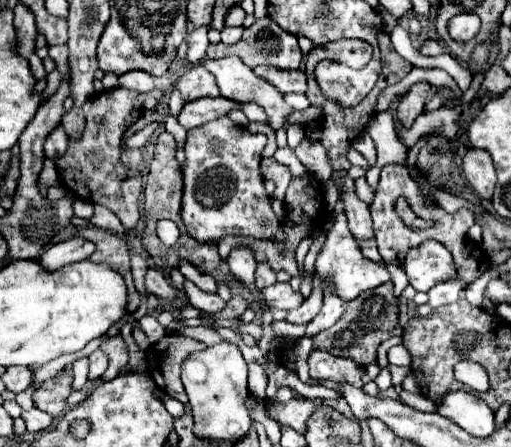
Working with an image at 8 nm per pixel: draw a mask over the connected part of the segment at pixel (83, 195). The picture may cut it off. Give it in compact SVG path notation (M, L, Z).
M116 87L112 91L104 91L94 95L94 99L90 99L84 105L84 113L86 113L86 131L84 137L80 139L80 143L70 143L68 151L62 159L56 161L58 171L64 177L72 177L78 181L80 191L74 189L74 193L80 199L88 199L92 203L104 205L110 211L114 211L118 215L118 219L122 221L124 227L134 229L138 223L138 195L142 189L142 181L140 181L140 173L126 169L120 163L120 143L122 137L126 133L126 129L142 115L144 109L144 101L146 99L156 99L160 101L164 97L164 91L154 87L148 93L140 93L140 91L132 91L132 89L124 89L124 87Z

